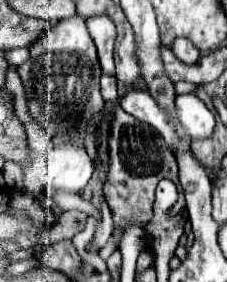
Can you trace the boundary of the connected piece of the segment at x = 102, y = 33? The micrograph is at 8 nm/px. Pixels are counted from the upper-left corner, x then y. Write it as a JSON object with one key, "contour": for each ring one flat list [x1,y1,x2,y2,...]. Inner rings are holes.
{"contour":[[92,16,86,20,86,26,90,30,90,36,98,48,98,60,102,66,102,74,114,76,114,38,116,38,116,26,108,16]]}

